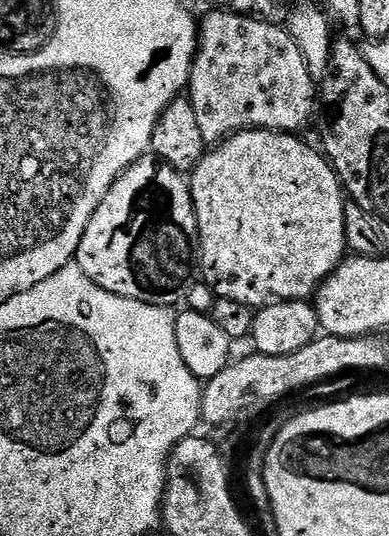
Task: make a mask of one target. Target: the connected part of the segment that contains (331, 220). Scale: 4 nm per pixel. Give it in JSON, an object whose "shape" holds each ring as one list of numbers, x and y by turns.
{"shape":[[238,131,236,135,222,139,212,149,206,150,205,155,198,161,191,172,189,192,195,205,195,217,199,229,199,249,201,262,199,264,200,278,213,290,219,299,239,301,243,305,260,309,270,301,284,301,286,299,308,300,321,286,321,282,337,268,341,260,346,258,345,230,343,229,343,213,347,202,346,192,341,186,340,179,333,172,333,166,320,150,308,147,303,140,297,139,296,134,283,131]]}

